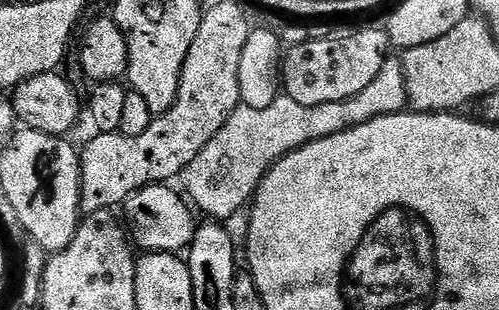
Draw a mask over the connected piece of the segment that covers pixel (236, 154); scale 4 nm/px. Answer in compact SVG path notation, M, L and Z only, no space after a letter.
M392 54L383 63L374 81L352 99L326 102L323 106L303 106L282 94L260 111L241 105L222 130L199 152L198 158L190 162L182 174L184 188L192 195L191 203L208 215L205 217L216 222L228 222L226 220L231 216L249 207L257 185L281 157L310 141L318 141L319 138L364 125L374 118L403 111L407 107L407 100L403 59Z

